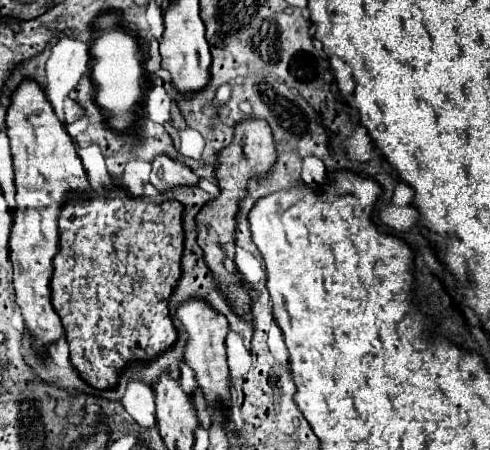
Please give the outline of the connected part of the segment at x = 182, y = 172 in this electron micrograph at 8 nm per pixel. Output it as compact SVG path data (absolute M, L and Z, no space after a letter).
M157 156L153 160L151 184L157 192L167 192L177 186L197 186L199 178L185 164L179 164L167 156Z

